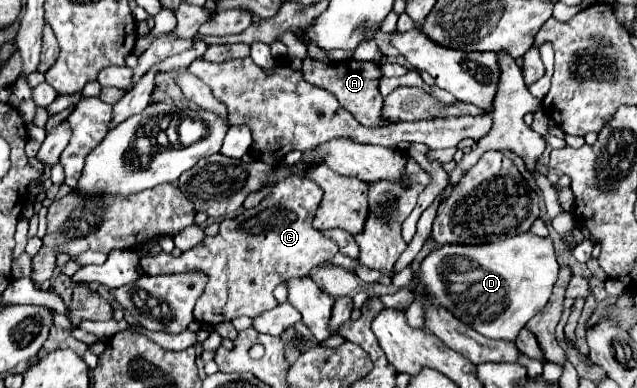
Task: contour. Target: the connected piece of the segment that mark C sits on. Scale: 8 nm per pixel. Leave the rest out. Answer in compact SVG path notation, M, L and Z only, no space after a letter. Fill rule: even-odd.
M299 176L285 178L283 182L275 184L273 192L259 202L259 206L243 210L241 214L233 218L225 218L219 224L219 234L217 236L205 236L201 244L195 248L183 252L181 256L173 256L167 252L159 252L155 256L143 256L141 258L141 268L147 274L155 272L179 272L183 270L181 266L197 266L209 276L209 282L205 286L203 296L195 304L195 320L199 324L221 324L221 322L231 322L239 316L249 316L255 318L265 310L271 310L277 306L277 300L273 298L273 288L291 278L291 276L307 276L315 266L331 260L337 254L337 244L333 240L321 238L321 234L311 226L313 212L321 202L321 188L317 188L315 182Z

